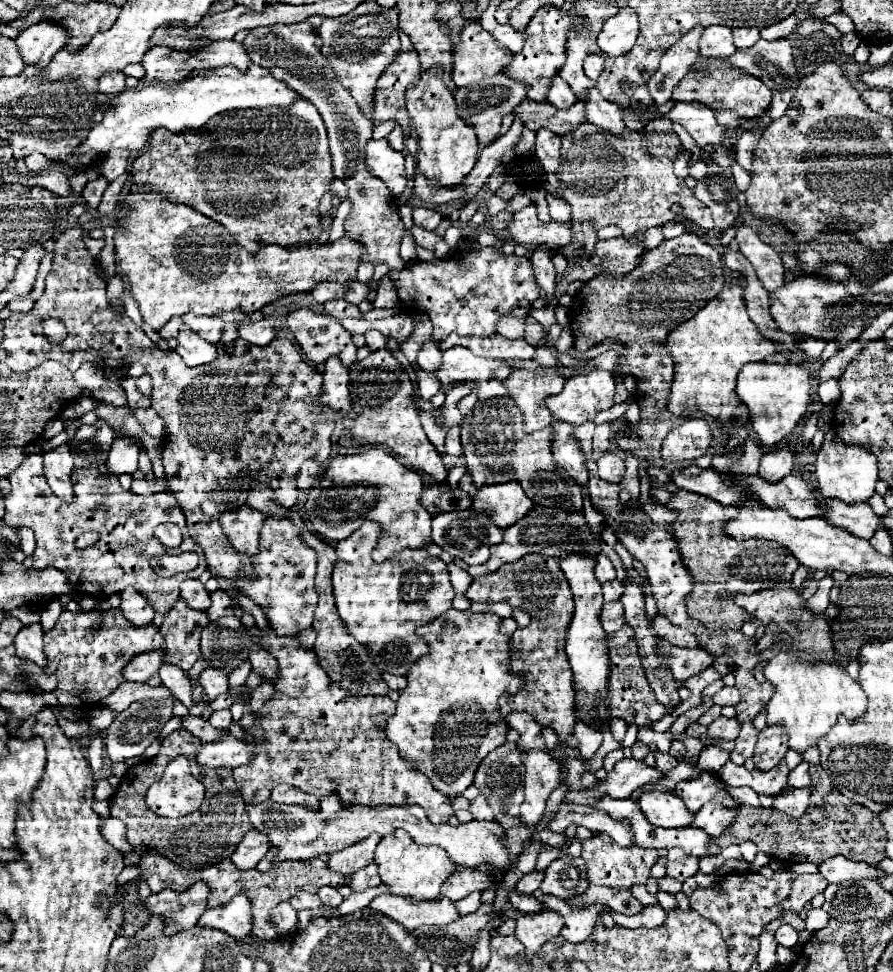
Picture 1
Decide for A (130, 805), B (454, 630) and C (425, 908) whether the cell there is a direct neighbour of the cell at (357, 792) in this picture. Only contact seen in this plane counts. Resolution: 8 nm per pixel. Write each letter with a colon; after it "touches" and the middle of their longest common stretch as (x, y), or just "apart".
A: touches (237, 788)
B: touches (409, 758)
C: apart

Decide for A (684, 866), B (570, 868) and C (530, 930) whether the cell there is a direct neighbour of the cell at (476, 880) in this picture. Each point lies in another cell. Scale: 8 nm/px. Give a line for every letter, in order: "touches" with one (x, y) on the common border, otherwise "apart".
A: apart
B: apart
C: apart

